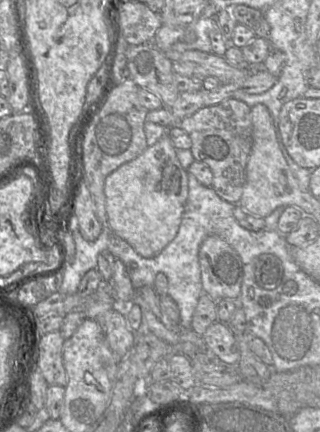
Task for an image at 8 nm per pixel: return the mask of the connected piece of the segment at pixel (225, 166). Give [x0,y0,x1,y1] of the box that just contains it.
[175,98,253,204]

